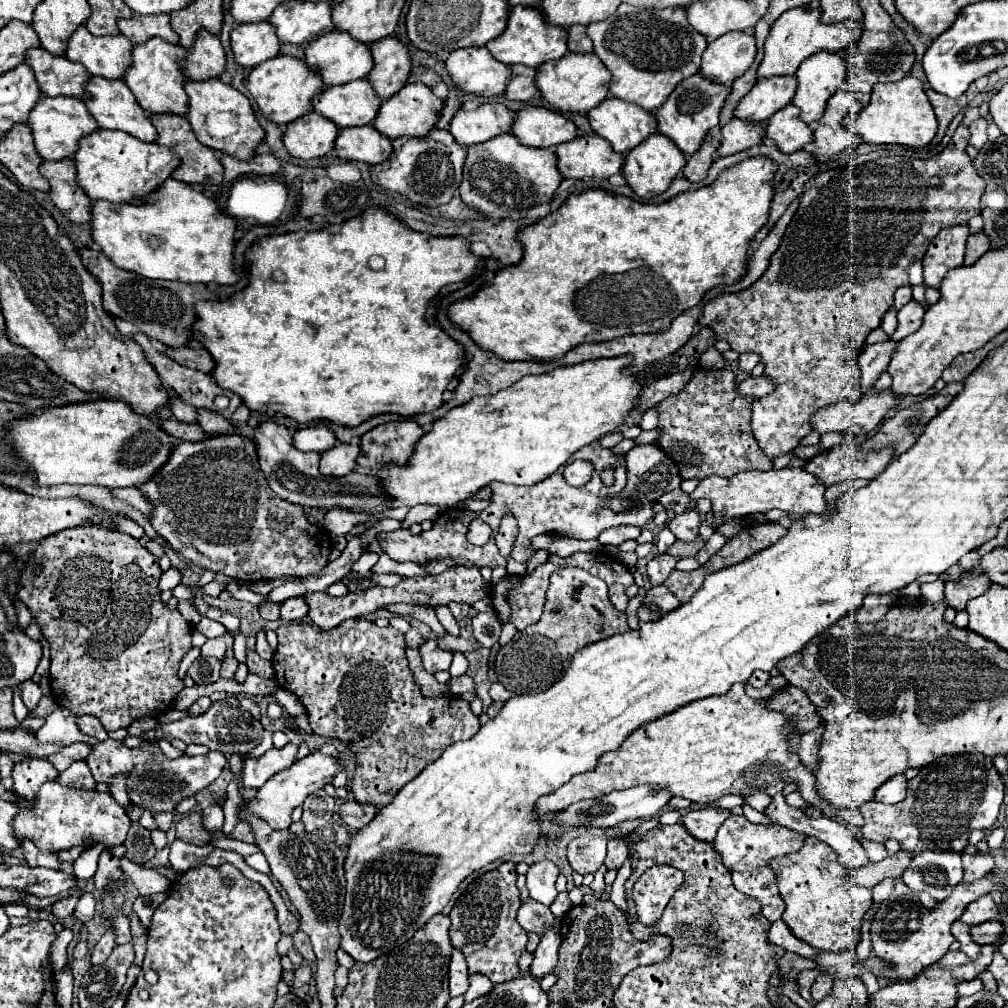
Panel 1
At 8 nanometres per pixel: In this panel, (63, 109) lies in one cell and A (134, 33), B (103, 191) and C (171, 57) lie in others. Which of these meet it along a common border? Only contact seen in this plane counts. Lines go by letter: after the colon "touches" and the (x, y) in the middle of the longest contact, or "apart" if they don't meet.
A: apart
B: touches (81, 139)
C: apart

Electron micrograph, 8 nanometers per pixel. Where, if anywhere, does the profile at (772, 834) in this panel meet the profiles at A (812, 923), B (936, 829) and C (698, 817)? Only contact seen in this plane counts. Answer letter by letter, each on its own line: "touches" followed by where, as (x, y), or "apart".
A: touches (775, 876)
B: apart
C: touches (719, 827)

